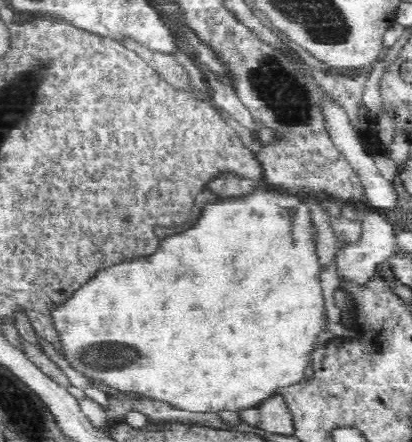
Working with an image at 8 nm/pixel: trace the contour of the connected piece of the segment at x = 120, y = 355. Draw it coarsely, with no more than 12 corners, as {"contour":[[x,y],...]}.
{"contour":[[301,196],[219,199],[48,314],[93,384],[259,408],[324,325]]}

